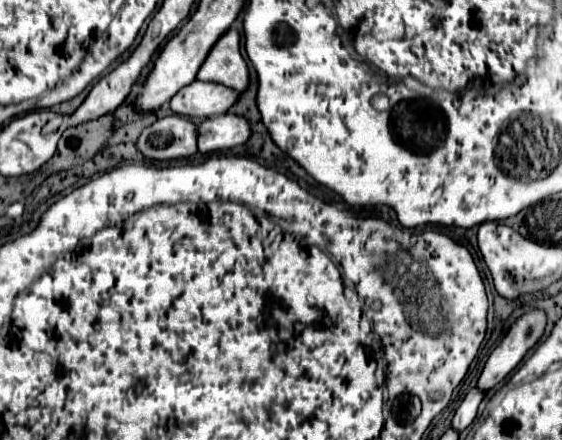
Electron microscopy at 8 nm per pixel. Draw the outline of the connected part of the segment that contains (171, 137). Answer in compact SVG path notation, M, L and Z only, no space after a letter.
M167 116L147 126L135 142L149 160L173 160L191 156L195 148L195 124L183 116Z

